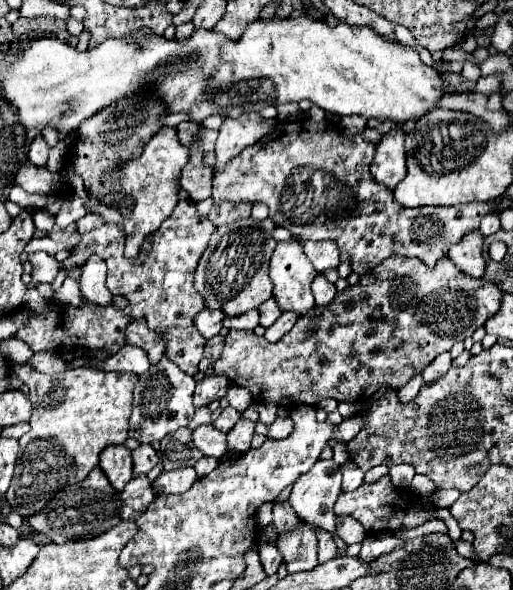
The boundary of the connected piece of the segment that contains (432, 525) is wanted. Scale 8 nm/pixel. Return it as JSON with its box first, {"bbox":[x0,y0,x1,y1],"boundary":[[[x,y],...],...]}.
{"bbox":[400,519,446,539],"boundary":[[[428,519],[426,523],[422,523],[420,527],[416,529],[410,529],[410,531],[402,531],[400,539],[414,539],[414,537],[422,537],[422,535],[428,535],[428,533],[446,533],[446,525],[444,521],[440,519]]]}

